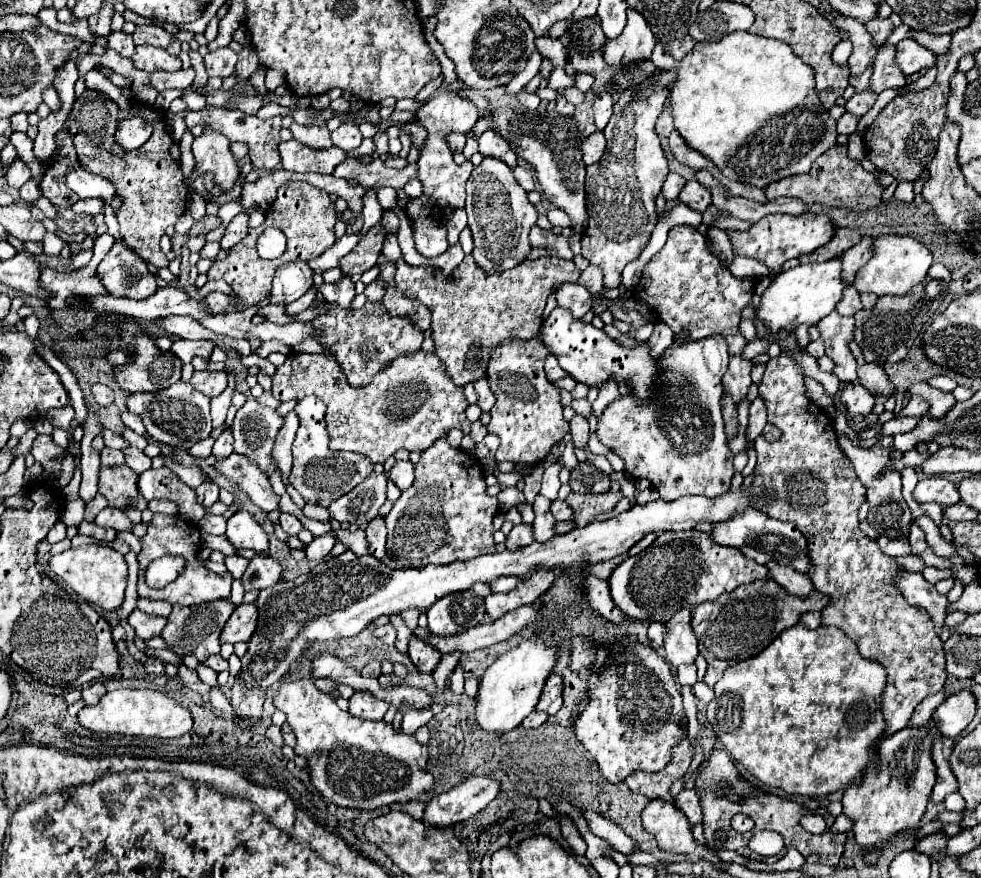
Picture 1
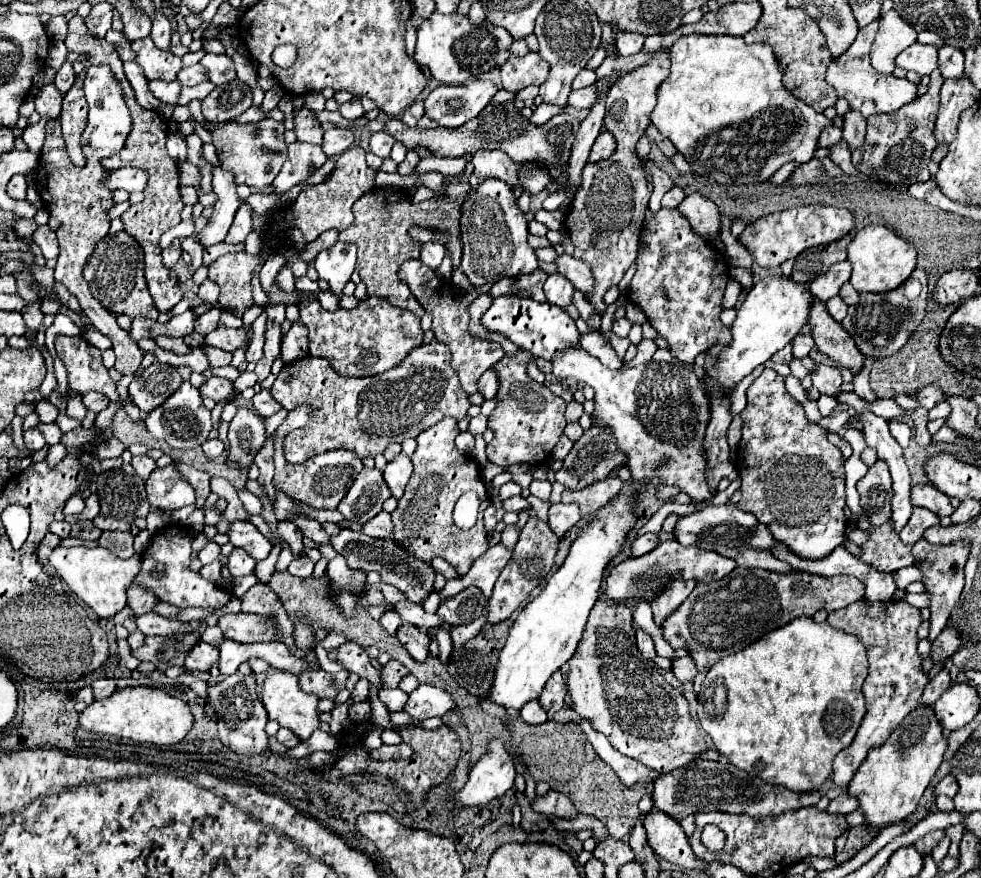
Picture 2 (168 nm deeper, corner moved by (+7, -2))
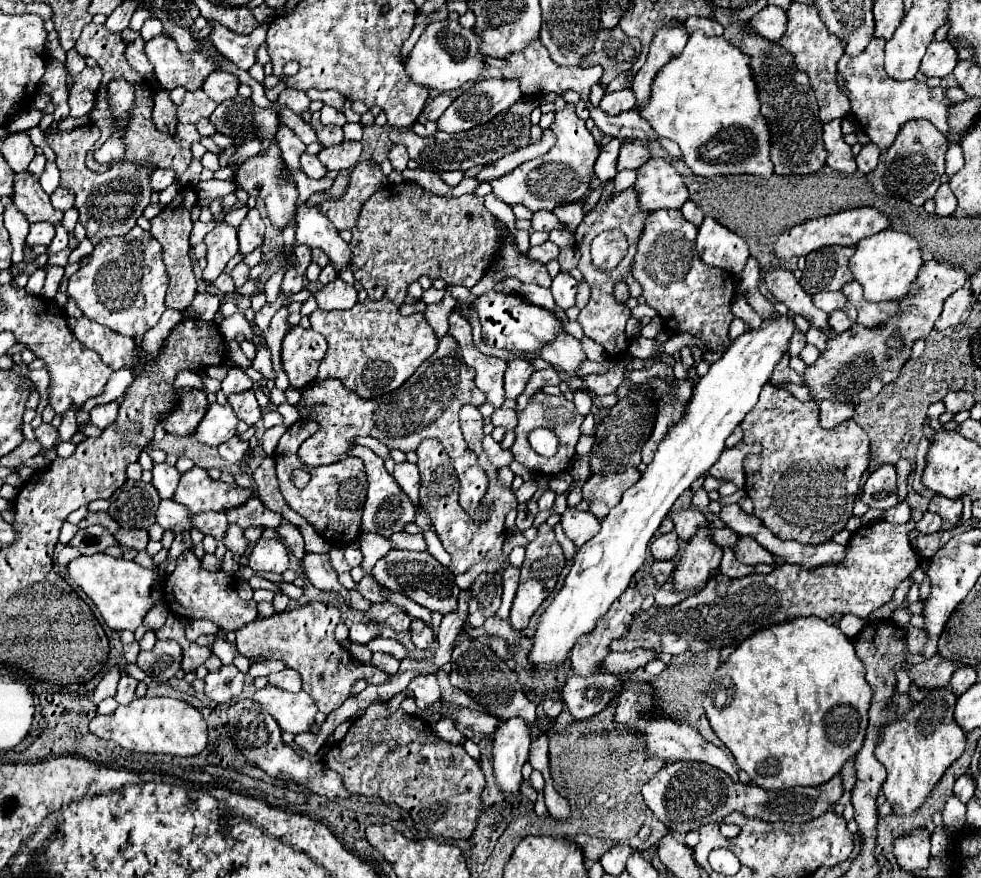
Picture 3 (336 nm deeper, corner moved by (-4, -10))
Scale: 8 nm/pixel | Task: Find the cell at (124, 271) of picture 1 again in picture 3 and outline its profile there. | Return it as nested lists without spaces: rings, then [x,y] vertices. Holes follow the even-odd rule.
[[[134,227],[122,237],[102,239],[86,265],[82,265],[72,277],[72,297],[80,311],[100,323],[118,331],[120,335],[144,337],[152,329],[160,315],[166,311],[164,295],[168,289],[168,273],[162,261],[162,245],[150,231]]]

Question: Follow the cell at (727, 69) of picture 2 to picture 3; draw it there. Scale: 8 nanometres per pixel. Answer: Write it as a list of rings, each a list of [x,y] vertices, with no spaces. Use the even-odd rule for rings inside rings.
[[[694,31],[674,59],[654,77],[650,99],[638,109],[660,137],[672,139],[682,149],[684,163],[694,175],[752,173],[770,177],[770,135],[760,117],[756,83],[748,69],[748,55],[724,43],[724,37],[706,37]]]

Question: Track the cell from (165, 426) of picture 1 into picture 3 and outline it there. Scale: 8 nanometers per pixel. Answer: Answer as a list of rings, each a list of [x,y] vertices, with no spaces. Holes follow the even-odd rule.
[[[210,405],[194,437],[206,445],[218,447],[236,435],[238,417],[230,405]]]

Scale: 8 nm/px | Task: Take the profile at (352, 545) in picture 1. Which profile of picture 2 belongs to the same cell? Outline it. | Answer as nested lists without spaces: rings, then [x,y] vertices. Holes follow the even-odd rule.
[[[341,529],[337,535],[331,537],[329,545],[347,559],[349,567],[355,567],[361,571],[377,571],[381,575],[383,583],[395,585],[413,603],[421,603],[433,591],[433,579],[435,579],[433,567],[429,563],[411,559],[411,555],[407,555],[403,549],[395,547],[395,543],[391,543],[391,539],[373,539],[361,531]]]

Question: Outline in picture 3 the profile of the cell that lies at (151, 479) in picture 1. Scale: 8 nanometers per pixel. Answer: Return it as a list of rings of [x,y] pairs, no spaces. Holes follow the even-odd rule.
[[[192,467],[180,479],[174,495],[176,503],[182,503],[192,513],[202,511],[228,511],[244,505],[252,497],[252,489],[230,487],[220,479],[212,479],[206,469]]]

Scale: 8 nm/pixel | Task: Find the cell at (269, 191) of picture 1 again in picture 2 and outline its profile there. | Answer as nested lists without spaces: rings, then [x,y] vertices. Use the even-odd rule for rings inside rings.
[[[379,187],[379,189],[367,191],[367,195],[361,195],[357,199],[357,203],[353,205],[355,223],[349,229],[339,233],[339,241],[351,241],[357,245],[359,253],[357,253],[355,271],[361,275],[363,283],[367,285],[367,295],[383,297],[391,305],[409,309],[421,319],[425,315],[425,309],[411,295],[409,287],[403,281],[399,281],[399,277],[397,277],[397,269],[403,261],[419,257],[421,243],[413,241],[407,235],[407,229],[411,225],[423,225],[423,227],[437,227],[437,229],[447,231],[451,235],[451,239],[445,247],[451,251],[453,267],[457,269],[461,263],[461,241],[459,241],[459,227],[457,227],[459,217],[461,217],[461,203],[463,201],[459,201],[457,205],[455,203],[451,205],[451,201],[445,197],[429,199],[423,203],[411,203],[407,193],[397,187]]]

